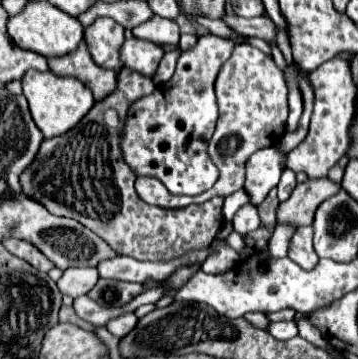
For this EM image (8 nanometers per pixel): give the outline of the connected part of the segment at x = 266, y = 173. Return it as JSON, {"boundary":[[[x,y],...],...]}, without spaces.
{"boundary":[[[291,63],[291,69],[295,71],[295,77],[297,77],[297,83],[299,83],[299,89],[301,89],[301,95],[303,95],[303,105],[305,105],[305,109],[303,109],[299,127],[297,127],[295,131],[285,133],[277,145],[267,147],[267,149],[259,149],[253,157],[249,157],[249,161],[247,161],[247,181],[245,181],[245,189],[247,189],[247,193],[249,193],[253,205],[259,205],[259,203],[267,197],[267,193],[269,193],[273,187],[277,187],[279,177],[281,177],[281,171],[283,171],[283,161],[287,159],[287,153],[291,153],[291,149],[295,149],[295,147],[297,147],[299,143],[303,143],[305,137],[307,137],[307,129],[309,129],[309,121],[311,121],[311,109],[313,109],[313,97],[315,97],[315,93],[313,93],[313,89],[311,89],[309,81],[307,81],[307,73],[303,73],[295,63]]]}

